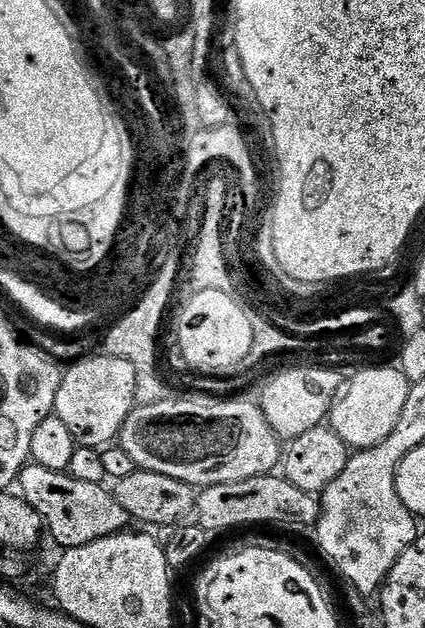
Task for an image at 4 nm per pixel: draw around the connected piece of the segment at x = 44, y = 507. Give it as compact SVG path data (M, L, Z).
M29 463L18 477L18 492L44 520L47 535L60 543L61 549L86 546L86 542L96 542L115 532L123 532L129 527L130 517L113 498L104 484L78 482L78 478L67 472L51 472L46 466Z

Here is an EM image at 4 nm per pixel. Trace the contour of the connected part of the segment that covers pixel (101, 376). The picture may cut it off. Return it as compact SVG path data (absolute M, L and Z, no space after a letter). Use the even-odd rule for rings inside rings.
M89 354L63 369L54 415L74 434L82 448L103 449L119 437L120 428L136 407L135 376L137 367L126 358L107 354Z

